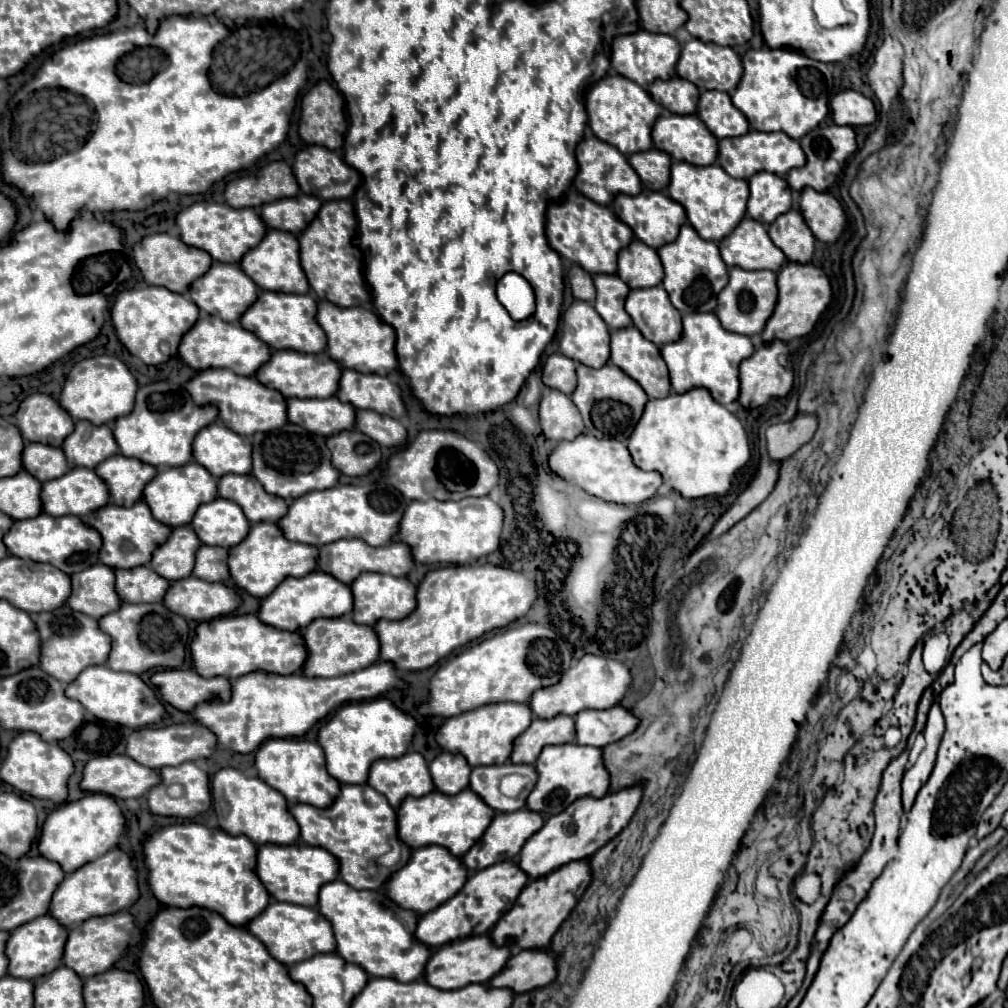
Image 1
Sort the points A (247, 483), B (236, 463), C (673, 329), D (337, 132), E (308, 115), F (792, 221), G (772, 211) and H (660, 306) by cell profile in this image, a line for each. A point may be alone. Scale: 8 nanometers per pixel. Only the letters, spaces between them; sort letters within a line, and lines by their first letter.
A
B
C H
D E
F
G

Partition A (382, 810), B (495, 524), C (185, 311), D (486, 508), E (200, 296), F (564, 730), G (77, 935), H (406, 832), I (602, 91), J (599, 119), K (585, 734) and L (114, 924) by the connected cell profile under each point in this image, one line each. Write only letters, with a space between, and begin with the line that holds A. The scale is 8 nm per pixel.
A
B D
C
E
F
G L
H
I J
K

